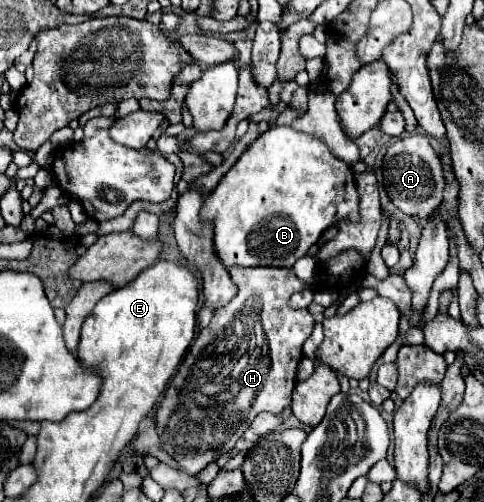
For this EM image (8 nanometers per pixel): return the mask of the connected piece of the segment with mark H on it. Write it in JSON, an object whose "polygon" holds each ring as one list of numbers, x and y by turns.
{"polygon":[[229,268,229,276,231,280,237,284,239,292,237,296,229,302,229,306,225,306,223,310,217,310,211,318,211,324,199,332,197,336,197,342,193,342,193,346,189,348,187,356,183,358,175,378,171,380,169,388,165,390,165,396,159,404,159,410,157,410,157,432,159,432,159,448,163,452,167,452,171,458,177,460,177,464,181,466,181,470,185,470,187,474,199,474,209,462,215,462,221,454,225,452,231,452,235,442,243,436,243,432,251,426,253,418,259,414,259,412,271,412,271,414,281,414,287,406,291,406,291,392,295,388,295,372,297,372,297,364,301,362,303,358,303,342,305,338,311,336,311,330,313,330,313,318,309,314,309,310,293,310,289,306,289,296,293,292,299,292,299,290,305,290,307,286,295,276,293,268]]}

